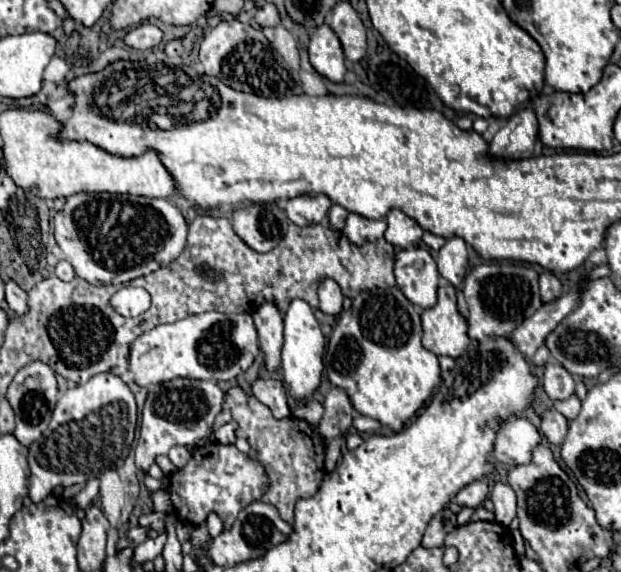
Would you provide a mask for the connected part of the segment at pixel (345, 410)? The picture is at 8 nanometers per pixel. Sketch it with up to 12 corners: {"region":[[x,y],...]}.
{"region":[[330,389],[318,433],[328,445],[346,435],[352,401],[344,389]]}

